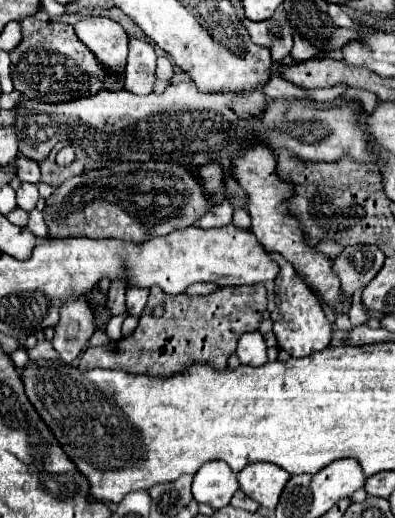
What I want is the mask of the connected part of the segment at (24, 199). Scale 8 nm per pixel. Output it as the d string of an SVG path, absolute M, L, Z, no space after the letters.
M21 183L21 187L17 189L17 205L25 211L31 211L35 207L39 199L39 193L37 193L37 185L33 183Z

